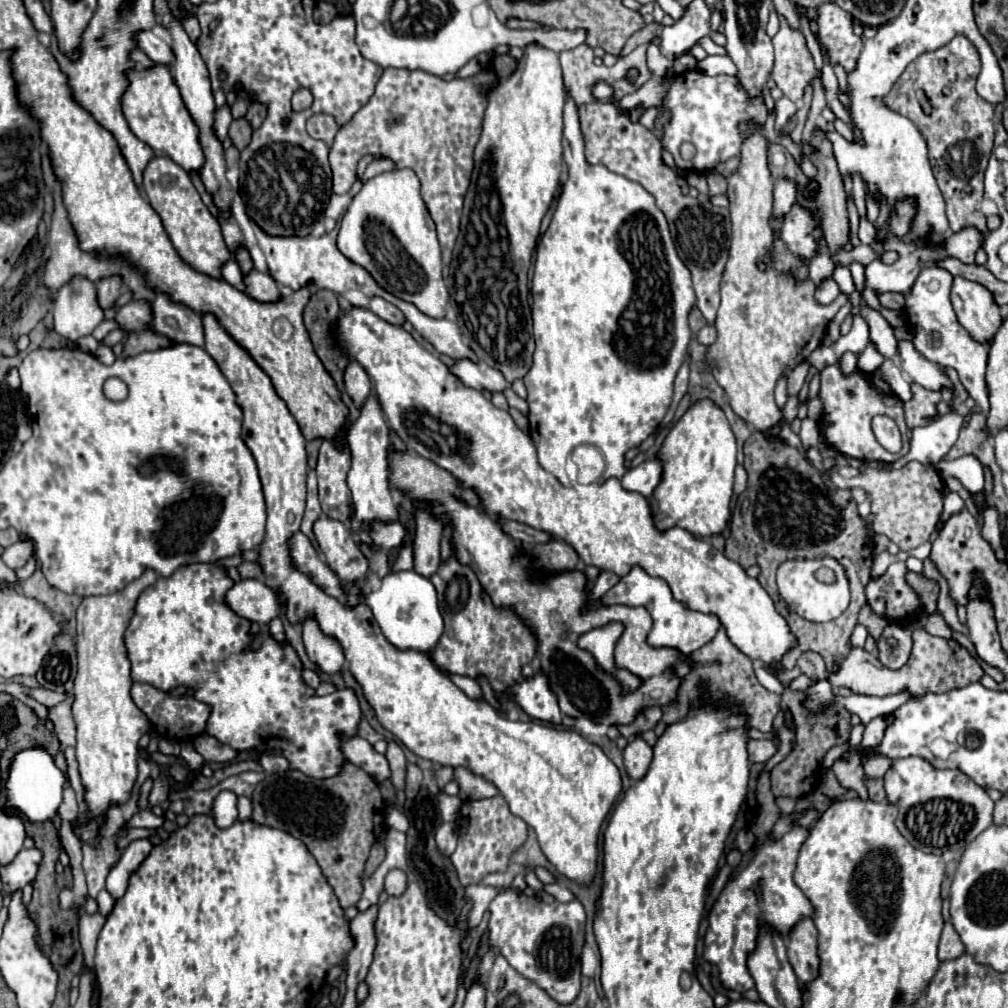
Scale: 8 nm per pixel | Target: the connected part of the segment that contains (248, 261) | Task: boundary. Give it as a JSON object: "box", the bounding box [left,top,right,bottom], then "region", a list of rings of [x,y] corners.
{"box":[235,247,253,275],"region":[[[239,247],[235,251],[235,261],[237,261],[237,265],[239,265],[239,269],[241,269],[243,275],[247,275],[249,271],[253,271],[253,259],[251,259],[251,255],[249,255],[249,251],[245,247]]]}

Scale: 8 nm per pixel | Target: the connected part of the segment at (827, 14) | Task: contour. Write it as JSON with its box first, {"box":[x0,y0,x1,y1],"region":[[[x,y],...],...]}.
{"box":[817,3,863,71],"region":[[[825,3],[817,7],[819,17],[819,39],[829,51],[831,63],[841,63],[845,71],[853,69],[857,57],[861,53],[863,39],[853,33],[853,21],[849,13],[833,3]]]}

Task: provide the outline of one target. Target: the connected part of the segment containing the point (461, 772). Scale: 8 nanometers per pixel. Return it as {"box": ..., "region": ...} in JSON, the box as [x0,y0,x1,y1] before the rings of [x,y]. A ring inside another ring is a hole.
{"box":[455,767,499,802],"region":[[[455,767],[455,781],[459,783],[459,797],[462,802],[469,799],[485,799],[485,797],[495,797],[499,791],[493,783],[489,783],[487,779],[483,779],[481,775],[471,773],[465,767]]]}

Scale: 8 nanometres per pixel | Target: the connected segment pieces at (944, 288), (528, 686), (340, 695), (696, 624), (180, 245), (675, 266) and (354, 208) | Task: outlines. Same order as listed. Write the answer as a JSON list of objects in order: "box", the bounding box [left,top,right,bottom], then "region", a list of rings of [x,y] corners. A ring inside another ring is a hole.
[{"box":[905,267,991,415],"region":[[[929,267],[923,269],[905,301],[905,315],[907,321],[913,329],[913,343],[917,351],[921,351],[929,361],[935,361],[943,367],[953,367],[959,373],[959,379],[967,393],[975,399],[977,409],[983,411],[985,415],[989,413],[989,391],[985,383],[985,367],[987,367],[987,355],[991,345],[981,345],[975,343],[965,329],[961,329],[951,301],[949,301],[949,291],[951,283],[947,281],[953,277],[947,269],[943,267]]]},{"box":[509,673,561,725],"region":[[[535,673],[531,679],[523,679],[521,683],[513,685],[509,693],[513,693],[515,703],[533,719],[549,721],[555,725],[561,723],[561,711],[557,709],[557,697],[549,693],[549,681],[545,681],[541,673]]]},{"box":[125,563,361,779],"region":[[[191,563],[191,565],[183,565],[179,567],[171,577],[159,577],[151,587],[147,587],[139,597],[137,597],[137,603],[135,603],[135,611],[133,611],[133,617],[129,619],[129,625],[127,625],[127,631],[125,631],[125,649],[127,649],[127,659],[131,661],[131,679],[133,681],[141,681],[141,683],[149,683],[161,691],[167,691],[167,689],[175,689],[175,687],[187,687],[187,689],[193,689],[193,697],[201,703],[207,703],[211,705],[211,715],[207,719],[207,729],[205,733],[215,737],[219,743],[223,745],[229,745],[231,749],[235,751],[247,751],[247,749],[255,749],[259,753],[269,753],[269,751],[279,751],[287,761],[289,761],[289,769],[291,771],[301,771],[303,775],[307,777],[313,777],[313,779],[329,779],[329,777],[335,777],[341,773],[341,767],[345,763],[345,755],[341,753],[341,743],[345,737],[355,737],[357,735],[357,727],[359,727],[359,721],[361,721],[361,709],[359,709],[359,701],[357,701],[357,695],[353,689],[341,689],[341,691],[335,691],[331,695],[323,695],[319,697],[315,693],[315,689],[307,687],[301,673],[303,673],[303,663],[301,659],[297,657],[295,649],[291,647],[289,641],[277,641],[273,639],[271,635],[267,635],[267,639],[263,641],[263,645],[259,649],[247,649],[249,641],[251,641],[251,633],[249,633],[249,627],[251,627],[251,621],[249,619],[243,619],[239,617],[227,603],[225,603],[225,593],[233,587],[233,579],[227,575],[227,569],[225,567],[217,567],[215,563]]]},{"box":[601,567,721,655],"region":[[[633,567],[633,571],[629,575],[621,577],[621,581],[613,589],[609,589],[603,595],[601,601],[605,605],[621,603],[621,605],[629,605],[629,607],[647,607],[647,611],[653,617],[653,629],[647,637],[649,645],[653,645],[653,647],[673,647],[673,649],[679,649],[685,655],[689,655],[689,653],[701,649],[705,643],[709,643],[721,627],[717,615],[699,613],[699,611],[693,611],[693,609],[685,607],[683,603],[675,601],[671,597],[669,587],[665,585],[665,581],[661,581],[657,577],[649,577],[641,567]]]},{"box":[143,157,231,279],"region":[[[155,157],[147,169],[143,179],[143,189],[147,195],[149,205],[161,217],[163,227],[177,251],[177,255],[195,271],[205,273],[213,279],[223,279],[221,267],[231,259],[231,253],[223,241],[221,225],[217,217],[211,215],[207,205],[201,201],[195,185],[189,179],[189,173],[183,171],[175,161],[169,157]]]},{"box":[525,93,695,485],"region":[[[567,93],[565,109],[563,109],[563,159],[569,167],[569,179],[563,185],[557,209],[553,213],[553,219],[547,227],[547,231],[541,237],[541,243],[537,247],[537,259],[533,267],[533,279],[531,279],[531,297],[533,297],[533,329],[535,329],[535,355],[533,355],[533,367],[525,375],[525,387],[527,387],[527,403],[529,403],[529,435],[535,441],[539,463],[545,471],[553,473],[561,485],[569,485],[567,473],[565,473],[565,461],[579,445],[595,445],[603,457],[605,457],[605,479],[609,477],[623,477],[625,475],[625,453],[631,447],[639,447],[663,421],[671,399],[673,399],[673,381],[675,375],[687,355],[691,331],[689,331],[689,311],[695,307],[695,291],[691,285],[691,273],[685,267],[685,263],[679,259],[675,243],[671,239],[667,221],[663,211],[655,205],[655,197],[647,193],[639,183],[629,181],[621,175],[611,173],[603,165],[589,165],[585,159],[585,145],[583,145],[583,133],[579,129],[579,113],[573,97]]]},{"box":[337,169,449,319],"region":[[[411,169],[387,171],[387,173],[381,173],[381,175],[373,177],[373,179],[369,179],[369,181],[363,185],[363,189],[353,197],[353,201],[351,201],[351,205],[349,205],[349,209],[347,209],[345,217],[343,217],[343,221],[341,221],[341,231],[339,231],[339,237],[337,237],[337,247],[341,249],[341,253],[343,253],[345,257],[349,257],[349,259],[355,261],[357,265],[365,267],[365,269],[375,277],[375,281],[377,281],[383,289],[387,289],[387,291],[391,291],[391,293],[397,293],[397,295],[403,297],[403,299],[413,297],[413,299],[415,299],[413,303],[417,305],[417,309],[421,309],[421,311],[423,311],[425,315],[429,315],[429,317],[437,317],[437,319],[445,317],[445,305],[447,305],[447,301],[449,301],[449,293],[447,293],[447,287],[445,287],[443,275],[441,275],[441,269],[443,269],[443,265],[441,265],[441,249],[439,249],[439,241],[437,241],[437,233],[435,233],[433,219],[429,217],[429,211],[425,209],[425,203],[423,203],[421,193],[419,193],[419,179],[417,179],[417,175],[415,175]],[[371,219],[375,219],[375,221],[379,221],[381,225],[389,227],[391,233],[399,239],[399,243],[401,243],[403,249],[407,251],[407,255],[409,255],[411,259],[415,259],[415,263],[423,269],[423,273],[425,273],[425,283],[417,287],[417,293],[411,295],[411,293],[405,293],[405,289],[401,289],[401,291],[397,293],[389,283],[381,283],[381,273],[377,273],[377,269],[375,269],[375,265],[373,265],[373,259],[371,259],[369,251],[365,249],[365,225],[367,225]]]}]

